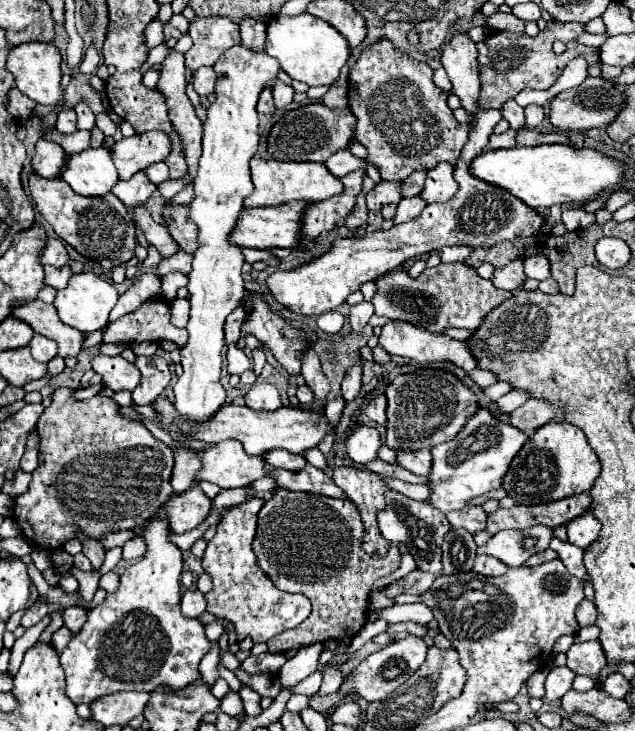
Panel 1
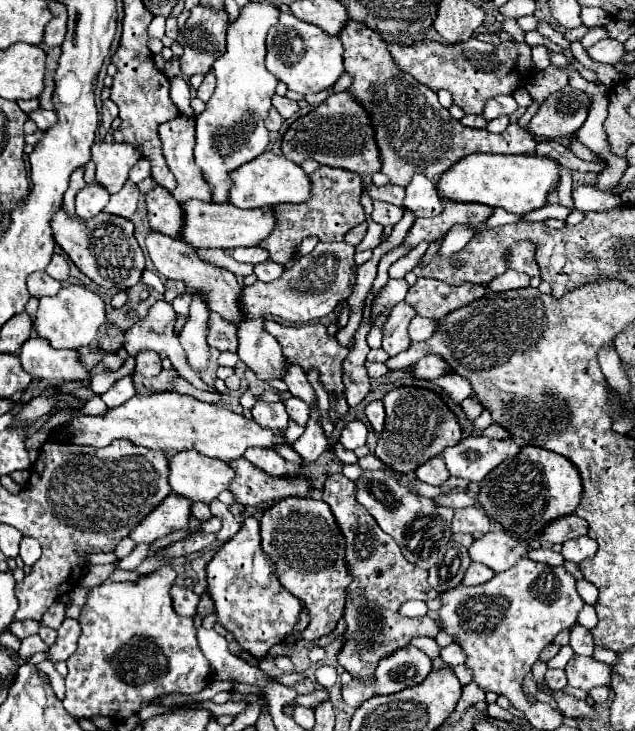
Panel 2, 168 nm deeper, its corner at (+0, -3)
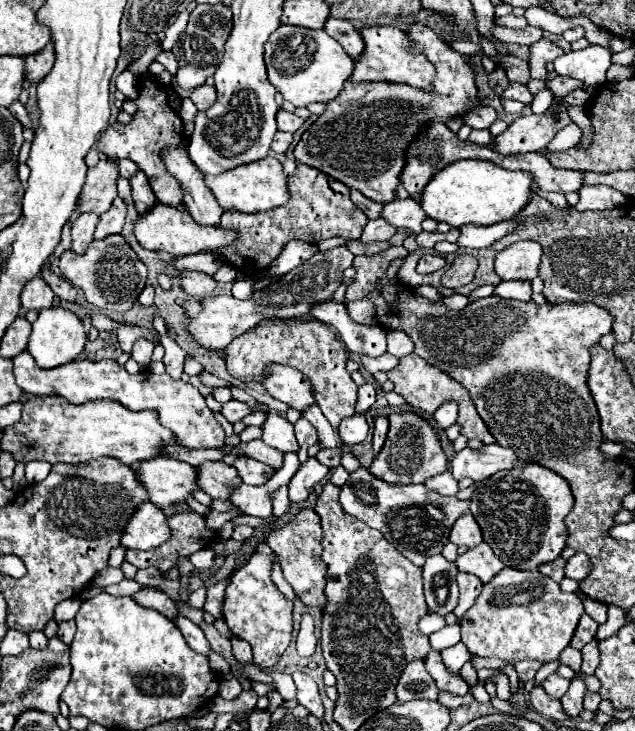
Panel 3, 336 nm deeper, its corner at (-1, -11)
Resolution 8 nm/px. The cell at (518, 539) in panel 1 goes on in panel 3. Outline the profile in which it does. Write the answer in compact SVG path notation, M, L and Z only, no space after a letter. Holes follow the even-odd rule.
M480 543L480 545L468 549L466 553L462 553L456 559L456 565L460 571L474 573L476 577L480 577L482 583L488 583L492 577L496 577L504 569L504 563L500 559L496 559L496 555L488 543Z

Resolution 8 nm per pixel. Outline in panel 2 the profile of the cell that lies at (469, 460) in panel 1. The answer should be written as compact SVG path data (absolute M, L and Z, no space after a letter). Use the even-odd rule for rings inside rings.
M469 435L455 447L443 451L445 465L453 477L481 483L485 475L495 469L503 459L515 457L519 445L513 439L487 439L483 435Z

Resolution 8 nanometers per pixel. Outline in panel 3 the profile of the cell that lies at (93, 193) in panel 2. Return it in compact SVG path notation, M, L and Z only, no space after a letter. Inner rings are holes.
M82 213L74 223L72 223L72 251L84 253L88 243L92 241L94 229L98 225L98 215L96 213Z

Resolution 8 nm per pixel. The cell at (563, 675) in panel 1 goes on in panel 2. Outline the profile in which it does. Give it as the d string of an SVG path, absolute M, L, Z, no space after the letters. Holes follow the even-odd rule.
M547 669L545 681L551 689L563 689L567 685L567 677L565 677L563 669Z

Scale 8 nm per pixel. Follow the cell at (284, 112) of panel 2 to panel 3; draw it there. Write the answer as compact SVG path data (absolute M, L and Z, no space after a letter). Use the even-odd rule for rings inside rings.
M282 107L278 109L276 121L278 121L278 129L280 131L290 131L290 133L296 133L302 127L302 123L304 123L296 113L288 113Z

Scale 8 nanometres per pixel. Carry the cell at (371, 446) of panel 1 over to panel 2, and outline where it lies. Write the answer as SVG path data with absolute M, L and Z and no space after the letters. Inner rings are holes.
M357 419L349 421L341 431L341 443L351 451L365 445L365 439L367 439L367 427Z

